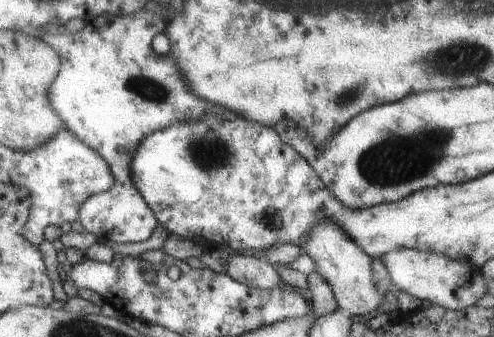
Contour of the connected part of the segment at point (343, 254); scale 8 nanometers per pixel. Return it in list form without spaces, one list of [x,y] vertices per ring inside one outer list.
[[[322,220],[310,232],[310,240],[302,244],[301,252],[314,260],[315,272],[324,276],[324,280],[332,286],[338,307],[345,313],[364,316],[378,309],[378,304],[382,302],[382,291],[377,288],[373,276],[374,258],[366,253],[349,233],[342,230],[342,225],[336,224],[334,220]]]

